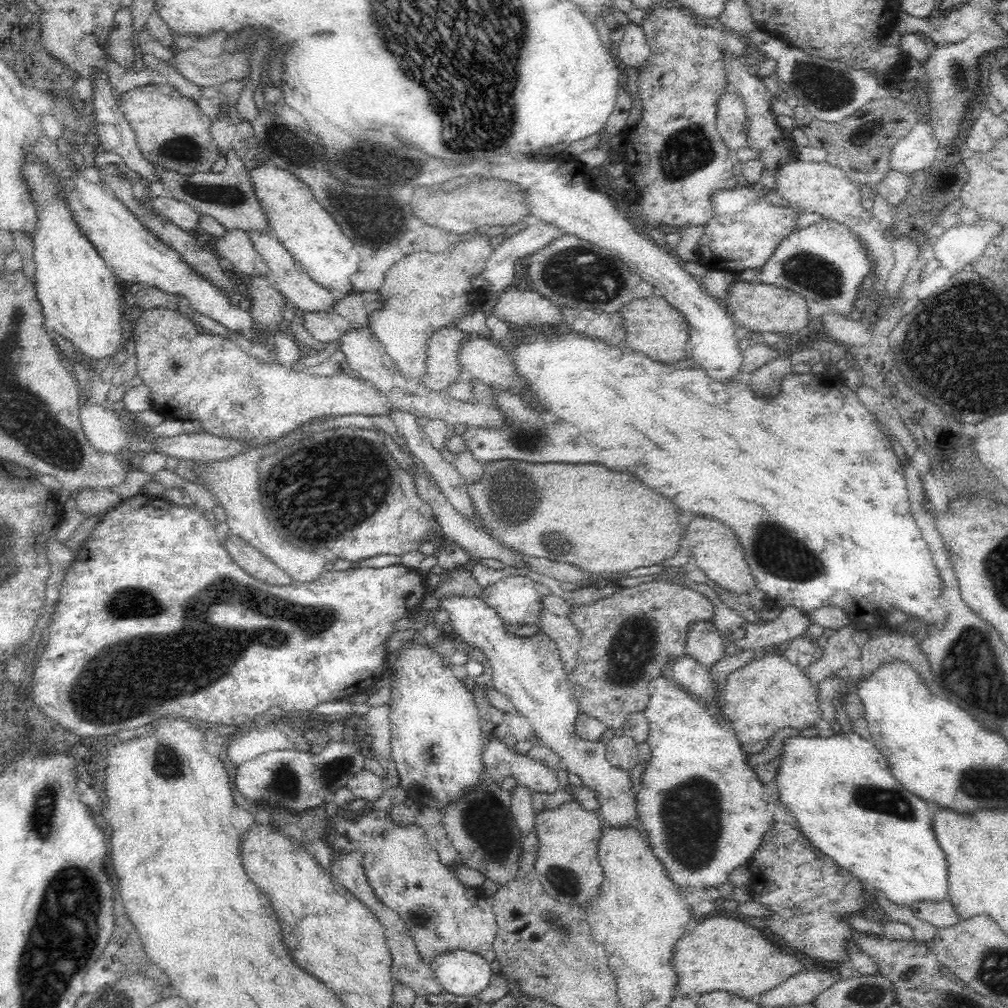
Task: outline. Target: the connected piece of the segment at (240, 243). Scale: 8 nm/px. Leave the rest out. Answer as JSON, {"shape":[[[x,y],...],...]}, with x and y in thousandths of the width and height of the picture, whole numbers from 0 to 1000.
{"shape":[[[243,229],[225,231],[216,236],[212,245],[229,270],[239,275],[250,272],[267,272],[266,263],[247,237]]]}

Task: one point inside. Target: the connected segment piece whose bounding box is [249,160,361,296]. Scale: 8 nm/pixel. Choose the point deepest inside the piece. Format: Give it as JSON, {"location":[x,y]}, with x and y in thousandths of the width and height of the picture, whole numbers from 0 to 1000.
{"location":[308,232]}

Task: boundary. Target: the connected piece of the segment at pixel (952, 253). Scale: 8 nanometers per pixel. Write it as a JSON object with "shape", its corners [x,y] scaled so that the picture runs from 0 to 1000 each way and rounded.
{"shape":[[[971,212],[969,215],[970,217],[962,222],[950,220],[946,224],[942,224],[938,230],[929,236],[928,244],[924,246],[923,252],[927,252],[933,258],[933,262],[938,264],[943,270],[952,268],[954,264],[962,262],[966,256],[974,254],[978,244],[982,242],[982,238],[986,235],[989,236],[990,232],[996,228],[989,218],[980,218],[974,216]]]}

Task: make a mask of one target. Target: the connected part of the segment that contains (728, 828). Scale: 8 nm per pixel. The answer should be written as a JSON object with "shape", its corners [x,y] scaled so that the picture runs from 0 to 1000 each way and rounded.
{"shape":[[[649,672],[643,677],[642,686],[644,692],[639,705],[641,712],[644,714],[645,726],[641,736],[646,742],[647,752],[643,761],[637,767],[637,781],[632,786],[632,806],[634,806],[634,813],[637,814],[640,821],[639,825],[643,825],[641,833],[645,833],[646,843],[658,857],[664,872],[675,883],[681,883],[681,881],[710,881],[716,875],[723,873],[724,865],[731,859],[741,858],[748,846],[755,840],[760,825],[769,816],[766,809],[770,804],[770,794],[767,794],[761,787],[758,788],[757,776],[751,771],[748,763],[740,759],[740,748],[735,743],[733,732],[725,717],[714,719],[706,709],[700,707],[700,703],[696,701],[694,695],[688,695],[688,691],[685,688],[679,686],[677,682],[673,682],[669,676],[665,676],[661,672]]]}

